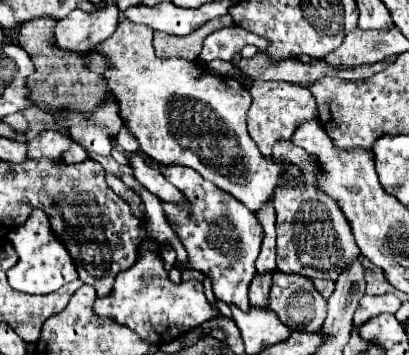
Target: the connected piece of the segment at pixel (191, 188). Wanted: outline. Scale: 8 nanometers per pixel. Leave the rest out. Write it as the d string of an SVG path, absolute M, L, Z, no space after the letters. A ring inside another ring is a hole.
M163 165L161 173L171 185L183 191L185 199L191 203L191 207L177 207L165 201L161 203L167 223L181 239L187 251L187 261L177 263L177 269L201 271L211 279L213 293L219 301L235 305L241 311L247 311L249 309L247 293L251 279L257 271L255 261L263 241L263 227L259 225L259 219L255 217L255 213L247 211L247 207L243 207L243 203L239 203L233 195L227 195L211 181L203 179L195 169L183 165Z

